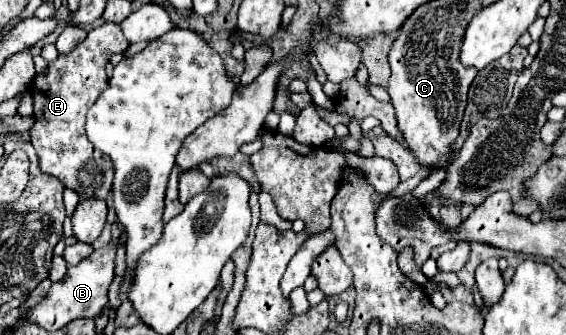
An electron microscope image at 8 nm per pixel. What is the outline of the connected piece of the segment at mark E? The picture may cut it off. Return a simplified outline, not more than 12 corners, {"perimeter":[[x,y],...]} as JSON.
{"perimeter":[[103,23],[49,63],[28,93],[43,173],[81,199],[105,199],[111,159],[86,115],[127,51]]}

